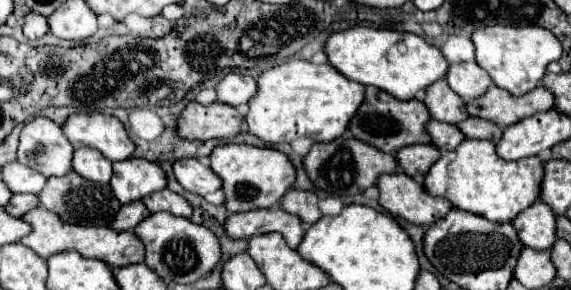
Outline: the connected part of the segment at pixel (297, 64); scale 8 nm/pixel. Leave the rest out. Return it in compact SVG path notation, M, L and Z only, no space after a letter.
M289 60L265 70L257 78L257 92L247 104L249 110L245 114L245 126L249 134L267 144L291 142L301 136L315 142L329 142L345 132L345 124L349 124L349 116L357 112L363 92L363 84L345 80L341 72L327 64Z

